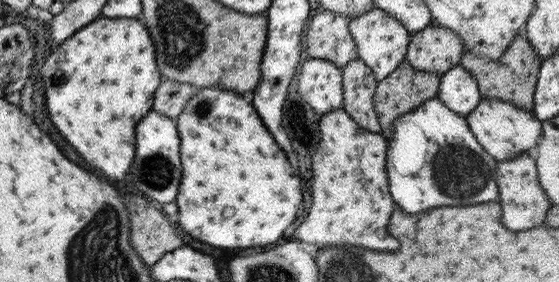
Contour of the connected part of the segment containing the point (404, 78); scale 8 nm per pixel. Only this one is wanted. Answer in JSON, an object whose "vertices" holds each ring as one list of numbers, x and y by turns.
{"vertices":[[406,59,401,60,396,70,388,74,386,78,378,81,375,86,373,108,381,128,380,133,386,138,386,141,390,141,392,121,395,121,396,117,399,117,405,112,414,110,414,108,420,106,422,102,432,100,431,98,437,96,440,75,418,72,418,70,410,68,408,63]]}

